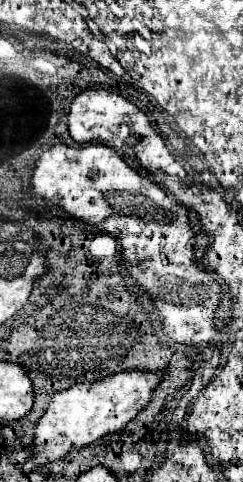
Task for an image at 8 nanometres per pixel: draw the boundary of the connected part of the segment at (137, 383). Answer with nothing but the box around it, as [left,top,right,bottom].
[33,369,163,465]

